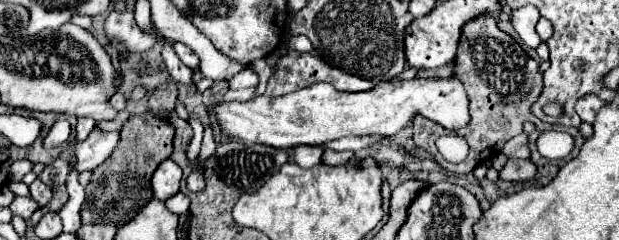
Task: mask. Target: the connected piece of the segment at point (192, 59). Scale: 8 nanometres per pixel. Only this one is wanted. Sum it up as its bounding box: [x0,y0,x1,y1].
[174,43,200,69]

